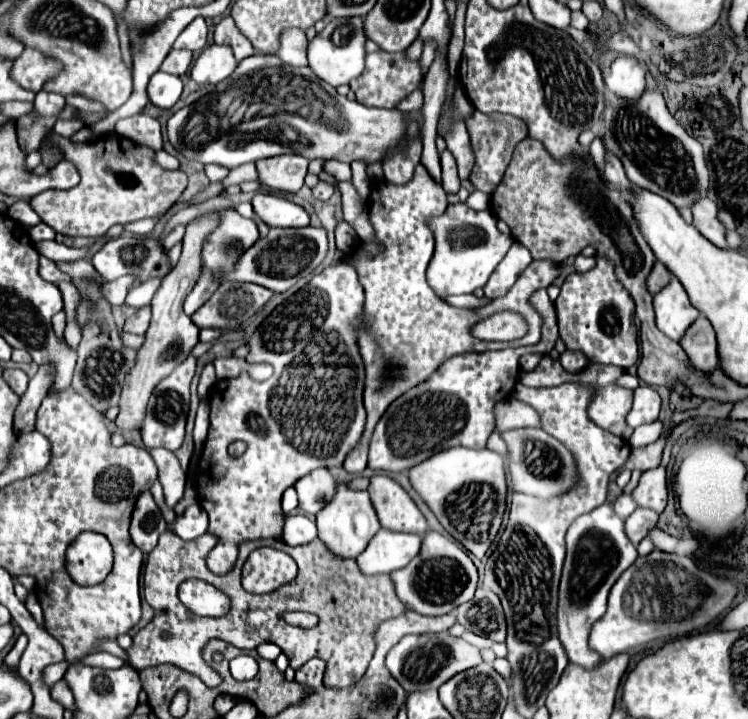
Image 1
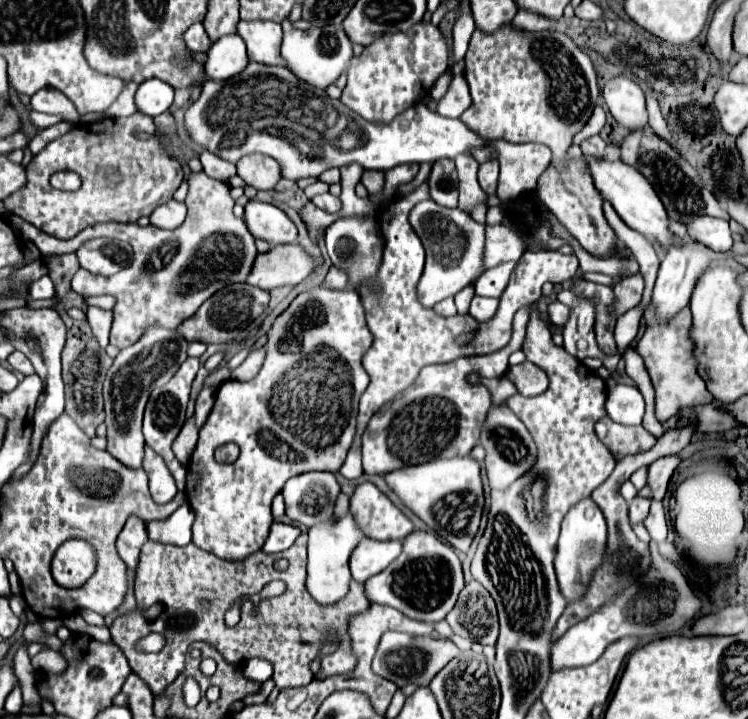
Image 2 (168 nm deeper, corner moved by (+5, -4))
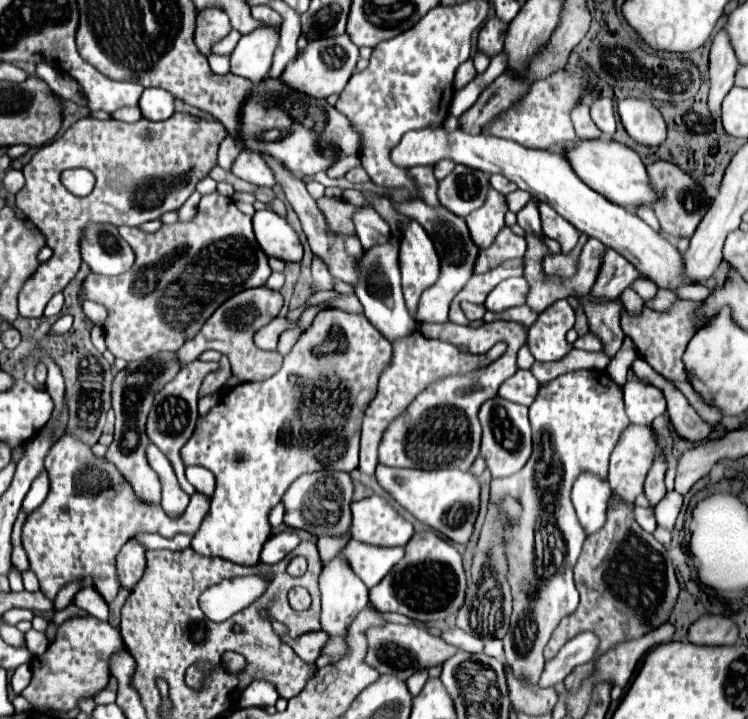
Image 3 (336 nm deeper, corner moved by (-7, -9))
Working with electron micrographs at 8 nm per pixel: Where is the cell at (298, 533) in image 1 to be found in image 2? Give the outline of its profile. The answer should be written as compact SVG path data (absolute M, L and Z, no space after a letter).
M274 522L272 528L270 528L270 536L268 540L264 542L264 552L268 554L276 554L276 552L284 552L288 550L294 540L300 536L300 528L294 526L294 524L282 524L282 522Z

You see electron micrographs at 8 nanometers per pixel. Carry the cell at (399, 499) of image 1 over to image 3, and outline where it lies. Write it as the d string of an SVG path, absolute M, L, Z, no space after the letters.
M372 495L352 503L352 539L378 547L396 547L406 545L412 535L412 525L402 519L384 497Z

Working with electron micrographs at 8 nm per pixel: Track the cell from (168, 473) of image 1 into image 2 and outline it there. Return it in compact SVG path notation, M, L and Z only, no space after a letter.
M146 446L146 456L142 462L142 468L148 472L150 478L150 494L156 504L166 504L176 496L176 484L174 478L162 460L160 454L156 454L152 448Z

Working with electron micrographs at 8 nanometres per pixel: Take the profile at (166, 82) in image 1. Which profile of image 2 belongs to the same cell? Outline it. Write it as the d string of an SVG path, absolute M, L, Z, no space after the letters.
M150 78L138 86L136 106L146 116L158 116L170 108L174 100L174 88L158 78Z

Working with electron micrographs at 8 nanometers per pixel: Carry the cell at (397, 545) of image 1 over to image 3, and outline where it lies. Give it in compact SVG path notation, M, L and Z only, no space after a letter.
M350 539L338 555L350 565L354 575L372 589L404 557L404 547L372 547Z

